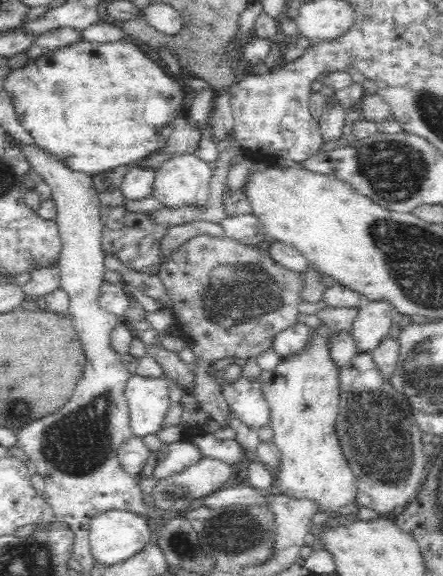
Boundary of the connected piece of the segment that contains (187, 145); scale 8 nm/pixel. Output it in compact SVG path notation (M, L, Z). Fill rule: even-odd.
M175 118L172 121L173 133L161 144L161 151L140 161L140 165L156 168L169 156L178 153L193 153L201 143L202 125L189 118Z

